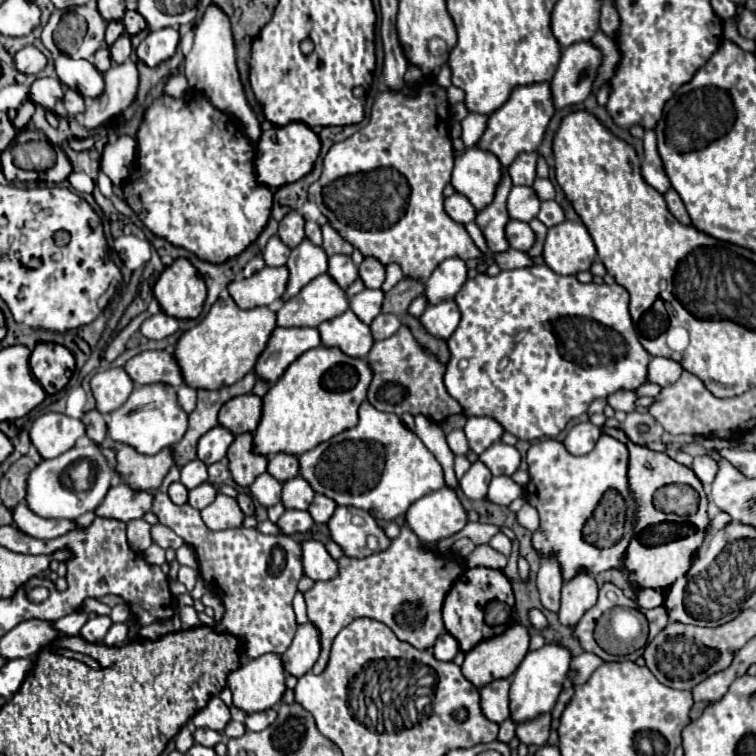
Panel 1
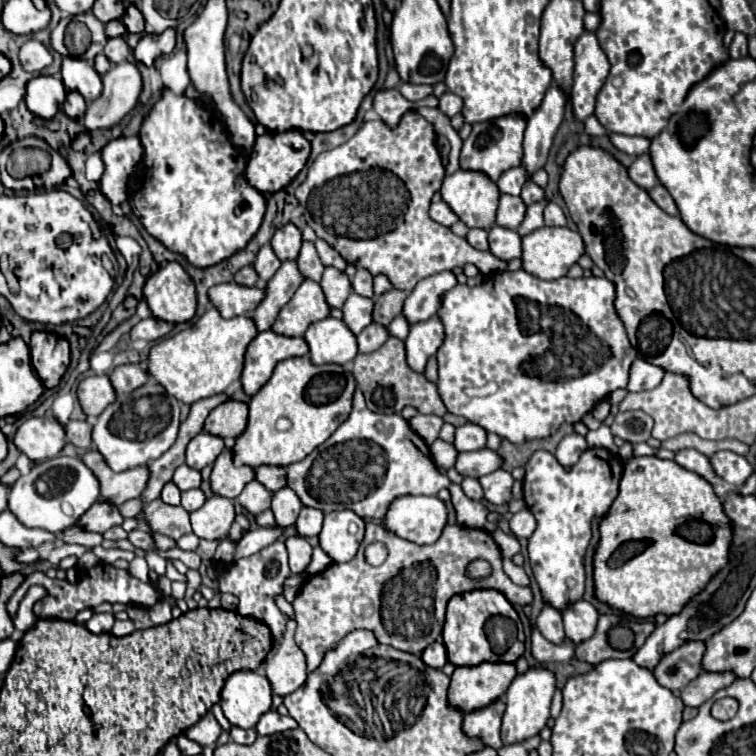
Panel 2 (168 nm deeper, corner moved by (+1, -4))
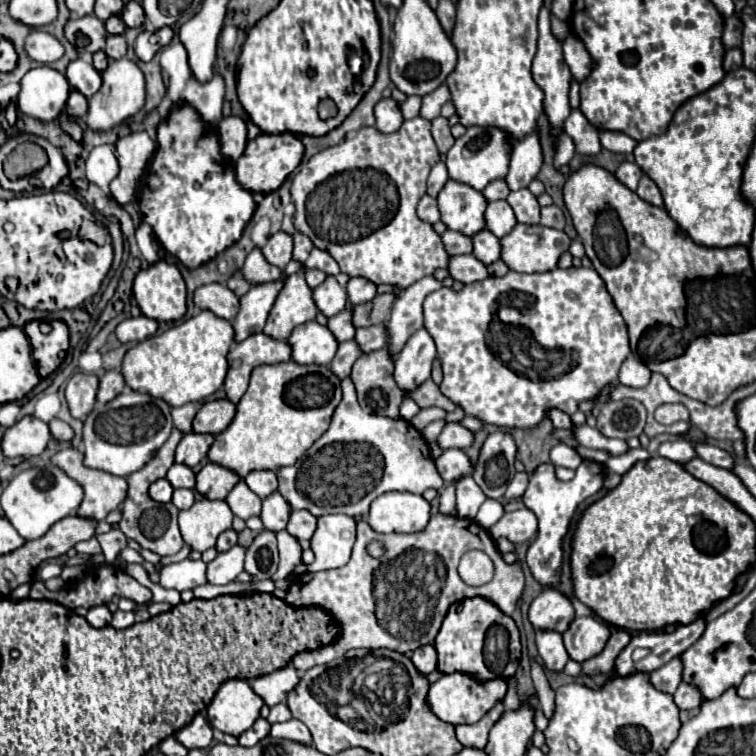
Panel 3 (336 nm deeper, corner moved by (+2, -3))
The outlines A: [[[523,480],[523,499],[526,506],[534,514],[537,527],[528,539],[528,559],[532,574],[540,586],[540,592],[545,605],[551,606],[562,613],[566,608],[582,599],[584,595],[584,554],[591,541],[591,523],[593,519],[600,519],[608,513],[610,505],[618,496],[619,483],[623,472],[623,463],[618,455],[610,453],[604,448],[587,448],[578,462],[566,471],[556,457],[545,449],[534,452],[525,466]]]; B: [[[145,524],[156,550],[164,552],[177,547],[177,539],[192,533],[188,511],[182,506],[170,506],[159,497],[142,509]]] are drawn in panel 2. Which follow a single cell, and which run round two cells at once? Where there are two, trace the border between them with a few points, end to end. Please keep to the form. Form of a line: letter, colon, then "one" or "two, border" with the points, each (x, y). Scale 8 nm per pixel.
A: one
B: two, border (149, 529), (151, 528), (176, 539)

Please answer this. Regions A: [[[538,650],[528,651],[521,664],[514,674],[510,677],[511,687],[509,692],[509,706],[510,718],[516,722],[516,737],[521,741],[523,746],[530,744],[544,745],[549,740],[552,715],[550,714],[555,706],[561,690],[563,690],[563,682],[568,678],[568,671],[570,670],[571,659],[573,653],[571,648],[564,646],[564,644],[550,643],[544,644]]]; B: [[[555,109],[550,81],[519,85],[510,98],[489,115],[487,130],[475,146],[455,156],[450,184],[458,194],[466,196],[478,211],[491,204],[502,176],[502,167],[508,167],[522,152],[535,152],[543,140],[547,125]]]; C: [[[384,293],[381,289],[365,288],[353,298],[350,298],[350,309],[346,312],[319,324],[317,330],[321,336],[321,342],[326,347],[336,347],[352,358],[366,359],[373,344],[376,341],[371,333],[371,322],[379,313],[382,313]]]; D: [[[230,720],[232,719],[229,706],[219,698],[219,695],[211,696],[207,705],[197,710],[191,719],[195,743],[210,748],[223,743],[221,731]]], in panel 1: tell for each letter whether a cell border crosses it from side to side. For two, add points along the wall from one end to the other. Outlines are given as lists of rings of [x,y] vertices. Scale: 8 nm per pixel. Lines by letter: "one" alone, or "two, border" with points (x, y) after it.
A: two, border (549, 713), (547, 711), (516, 723)
B: two, border (476, 146), (488, 149), (502, 166)
C: two, border (349, 309), (359, 318), (369, 325)
D: two, border (193, 728), (209, 727), (220, 731)

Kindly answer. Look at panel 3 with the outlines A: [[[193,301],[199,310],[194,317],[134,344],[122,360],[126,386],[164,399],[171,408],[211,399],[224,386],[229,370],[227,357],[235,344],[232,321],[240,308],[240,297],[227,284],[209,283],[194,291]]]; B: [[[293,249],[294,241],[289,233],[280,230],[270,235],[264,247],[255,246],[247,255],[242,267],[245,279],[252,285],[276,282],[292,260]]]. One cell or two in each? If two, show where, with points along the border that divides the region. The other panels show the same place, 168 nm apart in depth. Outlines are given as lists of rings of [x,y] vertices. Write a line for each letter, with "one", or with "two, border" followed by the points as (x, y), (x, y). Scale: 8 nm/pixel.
A: two, border (199, 310), (211, 310), (217, 316), (231, 322)
B: two, border (260, 248), (261, 253), (272, 264), (283, 270)

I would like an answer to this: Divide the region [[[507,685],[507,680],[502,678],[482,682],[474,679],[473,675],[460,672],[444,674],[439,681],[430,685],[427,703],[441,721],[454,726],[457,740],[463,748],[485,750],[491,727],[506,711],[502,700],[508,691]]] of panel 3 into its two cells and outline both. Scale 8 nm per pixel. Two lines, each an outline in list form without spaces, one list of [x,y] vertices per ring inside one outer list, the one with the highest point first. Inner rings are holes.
[[[460,672],[444,674],[439,681],[430,685],[427,703],[441,721],[451,723],[453,726],[473,724],[477,723],[498,701],[503,700],[508,691],[507,685],[507,680],[502,678],[492,678],[482,682],[474,679],[473,675]]]
[[[502,701],[485,713],[477,723],[454,725],[457,740],[463,748],[484,749],[488,743],[489,731],[506,711]]]

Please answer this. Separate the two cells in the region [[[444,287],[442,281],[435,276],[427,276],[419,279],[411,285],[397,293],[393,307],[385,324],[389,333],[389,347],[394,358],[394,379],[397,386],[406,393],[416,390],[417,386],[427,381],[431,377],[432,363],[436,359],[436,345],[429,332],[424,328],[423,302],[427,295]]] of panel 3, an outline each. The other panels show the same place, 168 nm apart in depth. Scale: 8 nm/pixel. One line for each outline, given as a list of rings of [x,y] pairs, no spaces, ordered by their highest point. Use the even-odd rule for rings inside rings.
[[[435,276],[419,279],[397,293],[385,324],[389,333],[389,352],[395,356],[404,347],[407,339],[418,329],[424,328],[423,302],[427,295],[444,287]]]
[[[425,328],[418,329],[407,339],[394,358],[394,379],[406,393],[431,377],[432,363],[436,359],[436,345]]]

